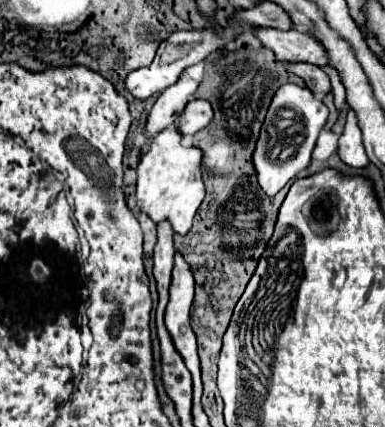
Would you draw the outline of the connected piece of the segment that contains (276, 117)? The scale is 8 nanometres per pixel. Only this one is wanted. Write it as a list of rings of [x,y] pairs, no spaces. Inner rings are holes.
[[[284,84],[276,90],[254,152],[258,182],[268,196],[274,196],[284,184],[294,180],[296,174],[310,164],[316,138],[322,126],[326,124],[326,118],[328,118],[326,104],[318,100],[306,86]]]

